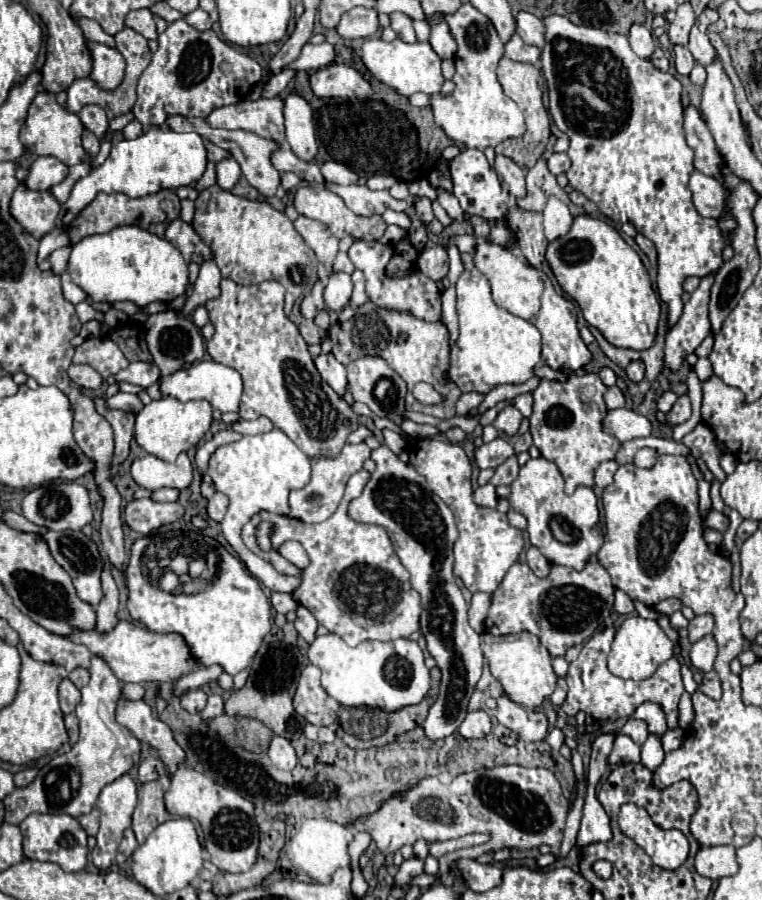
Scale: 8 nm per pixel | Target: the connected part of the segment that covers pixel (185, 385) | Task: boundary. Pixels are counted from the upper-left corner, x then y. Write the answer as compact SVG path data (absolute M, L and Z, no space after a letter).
M200 360L194 362L190 368L182 368L174 372L172 376L160 378L162 384L162 394L164 396L174 396L180 402L188 400L208 400L212 408L218 408L220 412L238 412L240 406L240 396L242 396L242 378L238 370L218 364L214 360Z

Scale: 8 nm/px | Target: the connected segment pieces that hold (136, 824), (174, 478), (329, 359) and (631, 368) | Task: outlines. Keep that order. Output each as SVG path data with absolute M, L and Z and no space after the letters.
M164 774L154 782L146 782L138 790L138 806L132 816L132 830L136 832L138 844L144 844L148 834L170 818L164 808L164 792L170 786L170 778Z
M182 452L174 464L164 462L156 456L144 456L134 460L132 464L132 478L148 490L158 488L188 488L192 482L192 464L190 458Z
M320 354L318 358L314 358L314 364L320 372L320 376L332 386L332 390L342 398L346 394L346 368L332 356L332 354Z
M632 360L628 366L626 366L626 374L632 382L640 382L644 378L644 362L642 360Z

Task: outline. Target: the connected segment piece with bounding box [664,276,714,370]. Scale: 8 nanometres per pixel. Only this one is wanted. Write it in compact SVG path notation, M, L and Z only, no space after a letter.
M706 276L698 290L692 292L690 300L684 304L684 314L672 330L666 334L664 346L664 362L668 368L678 370L688 354L692 354L700 342L710 334L708 320L708 300L714 276Z

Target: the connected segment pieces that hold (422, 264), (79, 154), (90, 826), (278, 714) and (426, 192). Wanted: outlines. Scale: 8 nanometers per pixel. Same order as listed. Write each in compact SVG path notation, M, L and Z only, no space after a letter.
M432 246L432 248L424 248L416 260L416 266L420 268L420 272L424 272L424 276L432 278L432 280L442 280L448 274L448 254L444 246Z
M38 92L28 110L28 118L20 130L20 140L26 146L26 150L36 156L54 156L60 162L64 162L66 166L74 166L74 164L86 162L90 158L82 148L82 140L80 140L82 130L84 130L84 126L82 126L80 118L76 114L66 112L66 108L56 102L54 94Z
M94 808L90 814L84 814L84 816L78 818L80 826L86 830L88 836L96 836L96 832L98 832L98 816L100 816L100 812L98 812L98 808Z
M272 642L264 644L252 666L250 676L244 688L234 690L230 698L226 700L226 714L230 716L248 716L264 722L274 734L290 738L290 732L286 728L286 722L294 716L292 708L292 696L296 692L296 676L298 676L298 660L296 660L296 648L286 642Z
M424 178L422 180L416 180L416 182L410 182L408 184L408 190L410 190L412 196L428 196L430 200L436 200L438 198L436 190Z

